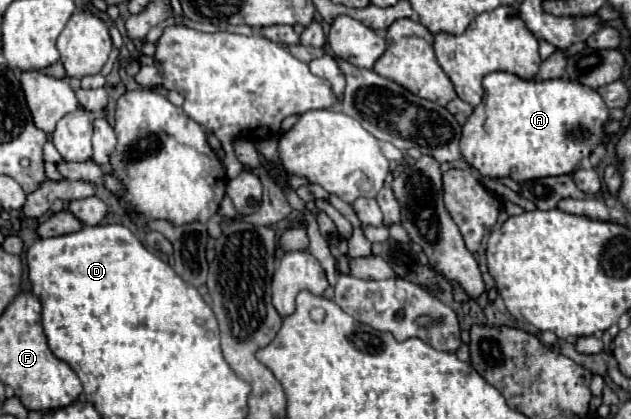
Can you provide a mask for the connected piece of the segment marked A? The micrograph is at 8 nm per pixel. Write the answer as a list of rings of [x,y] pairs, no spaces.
[[[494,71],[486,75],[482,83],[486,95],[482,103],[474,107],[474,113],[462,127],[460,149],[464,159],[484,177],[512,177],[514,181],[528,181],[550,175],[568,175],[580,165],[582,159],[590,157],[590,153],[606,137],[604,125],[610,121],[610,107],[592,87],[584,87],[582,83],[570,81],[566,77],[536,81],[522,79],[506,71]]]

